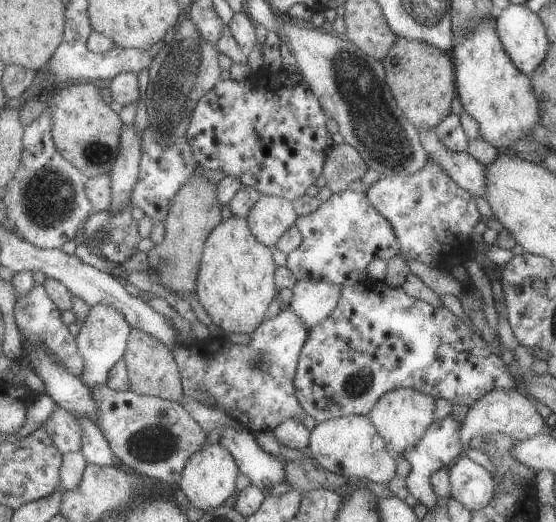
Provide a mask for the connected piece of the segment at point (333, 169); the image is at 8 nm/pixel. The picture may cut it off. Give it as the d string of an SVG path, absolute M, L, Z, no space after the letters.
M334 144L327 154L324 176L333 193L338 194L349 189L357 179L363 179L368 165L357 148L351 144Z

